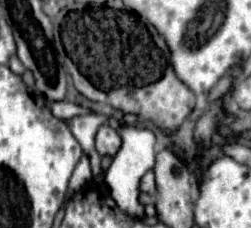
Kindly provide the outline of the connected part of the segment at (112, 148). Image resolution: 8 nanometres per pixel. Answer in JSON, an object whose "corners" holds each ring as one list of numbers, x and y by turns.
{"corners":[[102,124,98,128,98,134,96,134,96,150,100,156,114,156,116,150,120,148,120,134,110,126,110,124]]}

